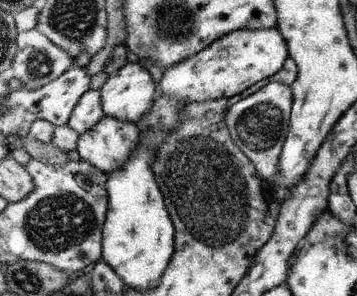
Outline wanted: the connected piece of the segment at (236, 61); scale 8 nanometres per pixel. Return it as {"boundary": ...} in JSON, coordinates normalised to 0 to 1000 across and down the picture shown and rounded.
{"boundary":[[[776,91],[664,101],[457,240],[440,311],[445,324],[485,324],[513,351],[647,331],[728,270],[765,267],[807,196],[807,149]]]}

